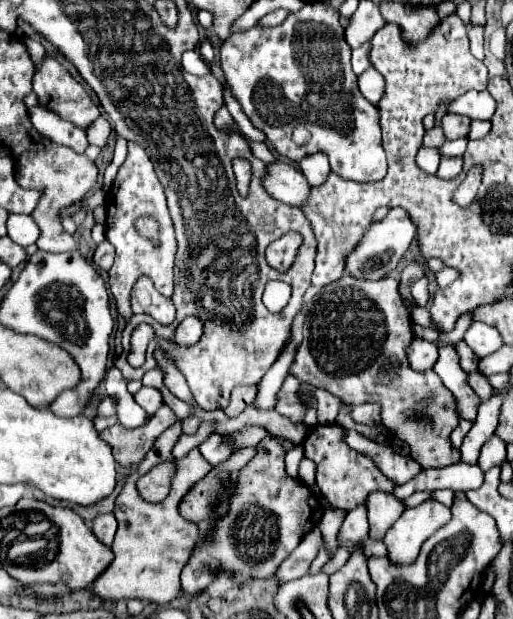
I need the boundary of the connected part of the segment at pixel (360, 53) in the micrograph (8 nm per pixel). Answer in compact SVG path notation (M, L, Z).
M363 42L359 48L353 50L353 56L351 56L351 62L353 62L353 72L355 74L361 74L363 70L367 70L371 66L369 62L369 48L371 44L369 42Z

